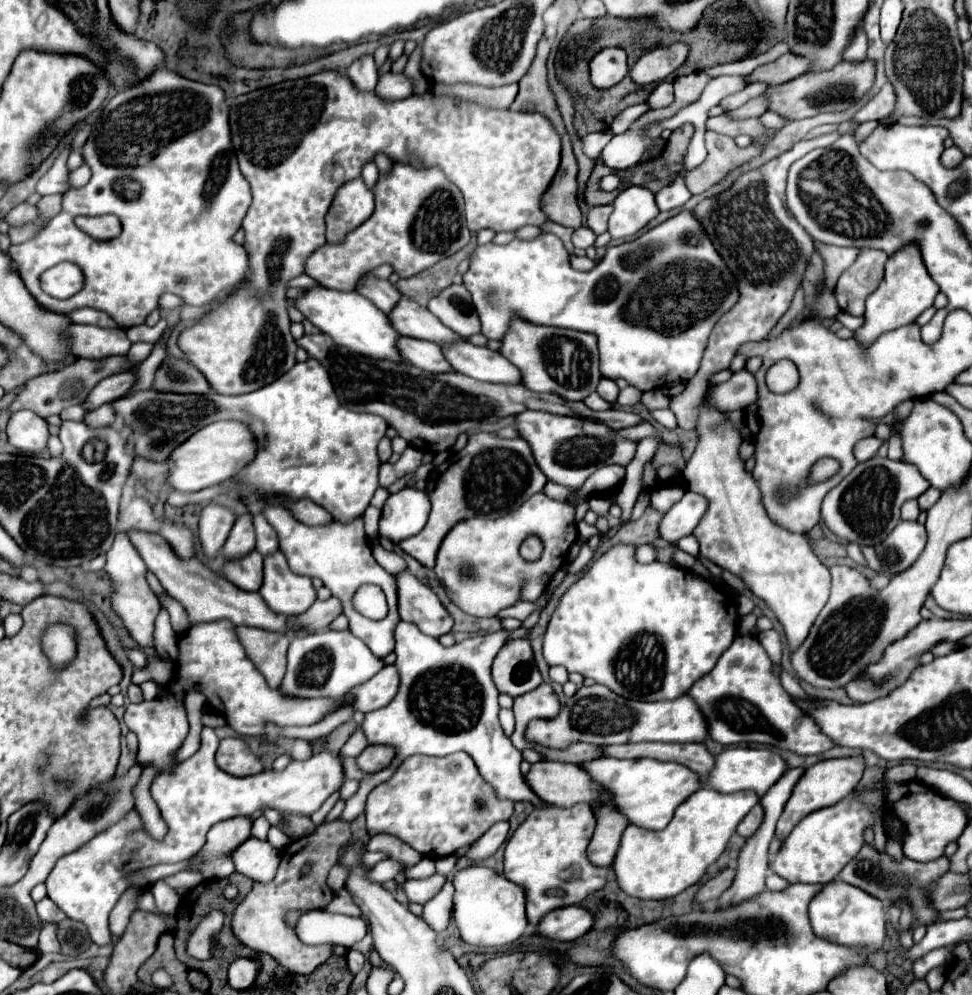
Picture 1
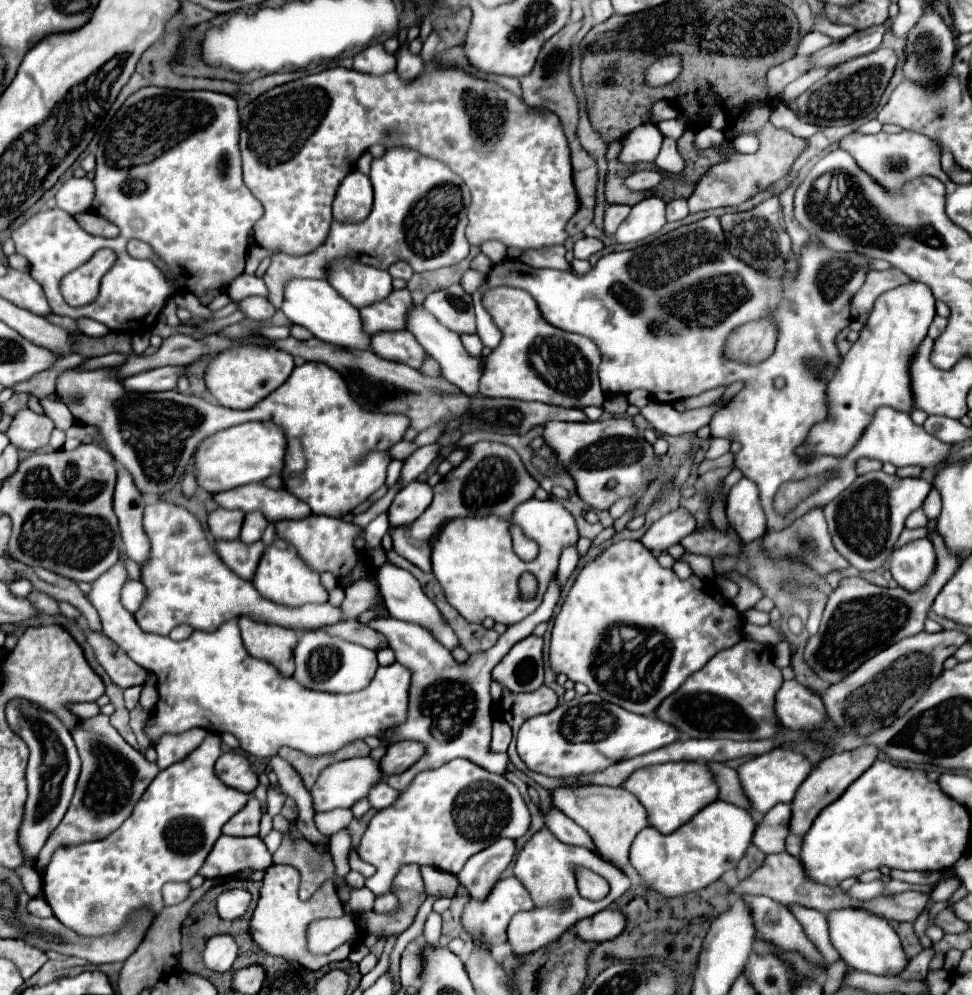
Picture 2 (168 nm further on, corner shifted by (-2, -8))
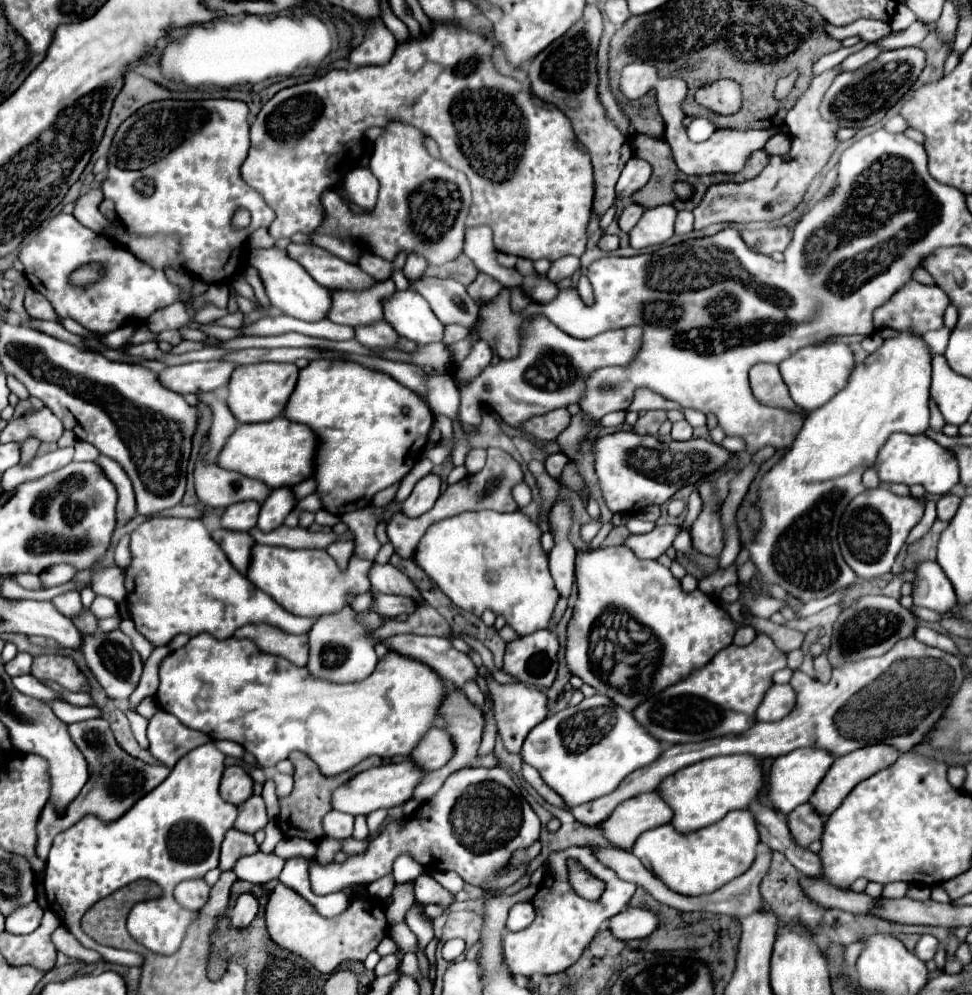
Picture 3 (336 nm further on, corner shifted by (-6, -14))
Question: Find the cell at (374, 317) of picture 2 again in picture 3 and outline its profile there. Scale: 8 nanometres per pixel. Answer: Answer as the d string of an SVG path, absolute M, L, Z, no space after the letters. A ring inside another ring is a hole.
M377 280L375 286L371 290L363 290L363 294L351 294L351 290L333 290L333 304L327 320L353 328L383 320L383 300L393 292L393 280Z

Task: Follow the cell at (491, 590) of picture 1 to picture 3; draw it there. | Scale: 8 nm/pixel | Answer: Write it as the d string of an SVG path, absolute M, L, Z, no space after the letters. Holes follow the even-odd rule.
M463 512L459 516L437 522L427 530L419 546L415 548L413 562L429 574L429 578L447 594L455 606L481 616L487 608L495 614L503 614L505 622L517 634L533 634L543 628L551 628L551 618L555 604L559 600L559 592L555 590L553 578L547 566L547 554L541 548L541 530L521 512L501 514L501 512ZM499 558L507 558L499 566Z

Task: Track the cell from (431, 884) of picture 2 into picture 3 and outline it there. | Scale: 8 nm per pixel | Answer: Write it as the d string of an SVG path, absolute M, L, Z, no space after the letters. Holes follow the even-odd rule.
M403 854L395 860L393 864L393 878L397 882L399 876L405 876L405 878L417 878L419 874L423 874L423 866L419 866L419 862L415 862L409 854Z

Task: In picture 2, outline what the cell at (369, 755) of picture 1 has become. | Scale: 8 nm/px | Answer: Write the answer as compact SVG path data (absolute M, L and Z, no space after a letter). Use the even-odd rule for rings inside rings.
M403 740L397 744L391 744L385 752L385 756L379 760L379 768L385 776L391 774L399 774L405 772L411 764L415 764L421 756L423 756L425 748L419 742L411 742L411 740Z

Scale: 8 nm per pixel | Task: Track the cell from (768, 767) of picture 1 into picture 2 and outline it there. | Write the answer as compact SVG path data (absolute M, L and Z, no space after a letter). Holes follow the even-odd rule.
M773 748L771 752L755 756L737 768L741 788L747 800L751 800L751 806L755 808L755 812L759 814L769 812L779 802L791 802L799 784L807 778L809 772L811 772L811 764L803 754L783 750L783 748Z

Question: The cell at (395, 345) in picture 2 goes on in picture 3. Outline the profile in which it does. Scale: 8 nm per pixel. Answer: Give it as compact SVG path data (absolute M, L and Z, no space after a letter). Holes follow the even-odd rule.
M385 320L355 328L355 340L361 342L363 346L369 346L369 348L389 348L391 344L397 342L397 338L399 336Z

